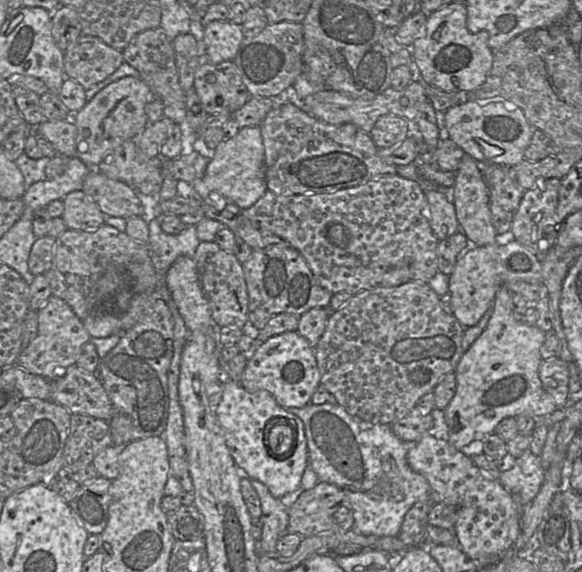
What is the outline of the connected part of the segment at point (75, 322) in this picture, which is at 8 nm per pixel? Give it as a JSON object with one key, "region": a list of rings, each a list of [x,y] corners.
{"region":[[[52,295],[37,312],[37,335],[21,350],[17,363],[29,373],[52,381],[63,377],[69,367],[76,365],[82,347],[90,342],[92,337],[70,306],[55,295]]]}

